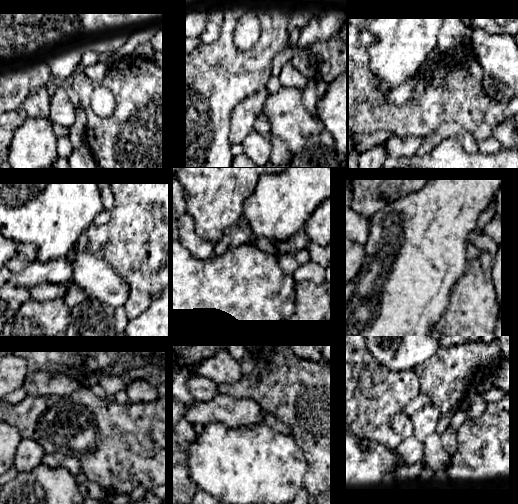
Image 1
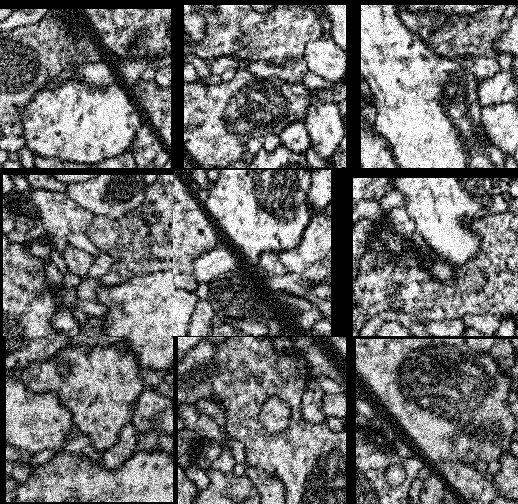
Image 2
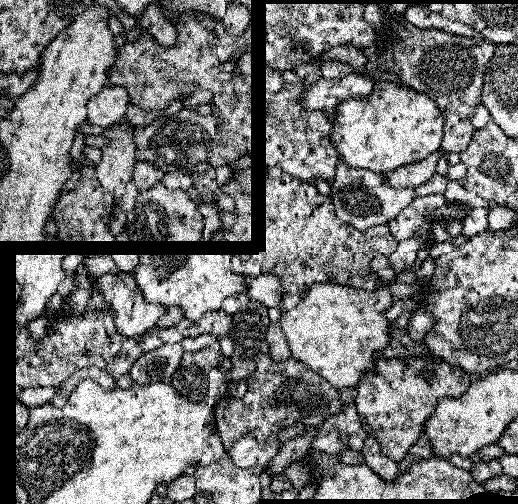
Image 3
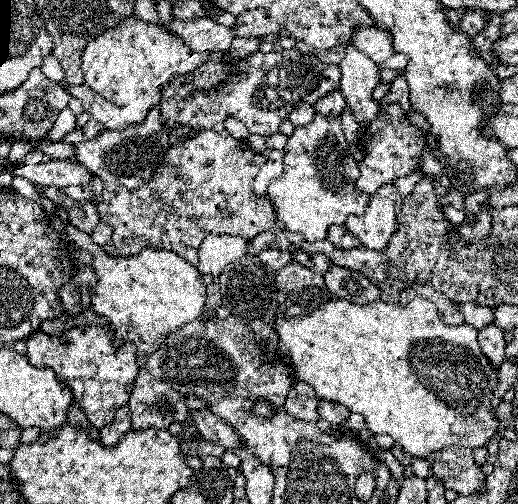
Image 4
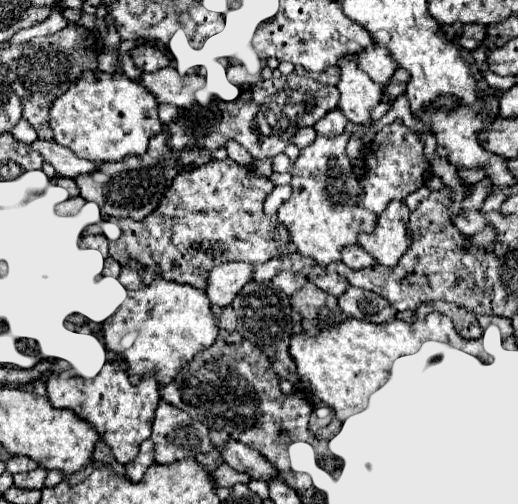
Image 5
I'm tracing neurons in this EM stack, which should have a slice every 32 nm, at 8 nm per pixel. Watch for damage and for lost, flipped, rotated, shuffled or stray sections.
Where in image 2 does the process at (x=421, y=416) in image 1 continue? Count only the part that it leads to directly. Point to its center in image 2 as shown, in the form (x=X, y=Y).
(x=77, y=261)

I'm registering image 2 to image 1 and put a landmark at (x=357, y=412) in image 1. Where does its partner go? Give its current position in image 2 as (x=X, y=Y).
(x=150, y=255)

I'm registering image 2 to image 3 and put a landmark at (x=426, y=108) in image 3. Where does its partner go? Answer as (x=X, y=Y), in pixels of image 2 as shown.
(x=36, y=105)

